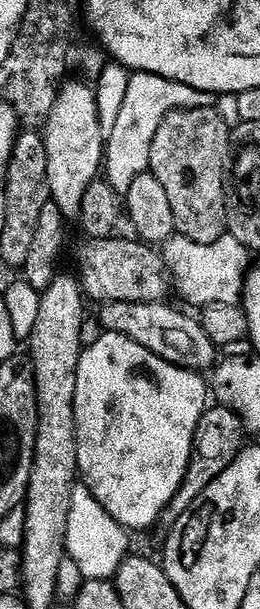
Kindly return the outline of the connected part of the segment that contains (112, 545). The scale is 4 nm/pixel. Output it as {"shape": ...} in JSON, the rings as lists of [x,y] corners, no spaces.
{"shape":[[[77,485],[72,488],[69,500],[65,509],[64,531],[62,533],[61,545],[66,558],[71,559],[77,569],[81,570],[84,580],[110,580],[118,572],[123,560],[128,556],[129,533],[126,528],[120,526],[115,519],[108,515],[108,511],[95,498],[88,493],[87,488]]]}

